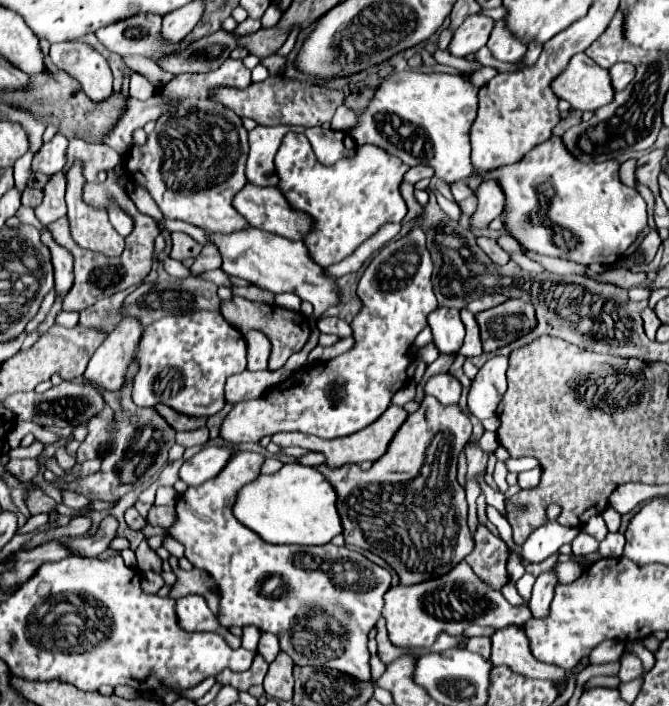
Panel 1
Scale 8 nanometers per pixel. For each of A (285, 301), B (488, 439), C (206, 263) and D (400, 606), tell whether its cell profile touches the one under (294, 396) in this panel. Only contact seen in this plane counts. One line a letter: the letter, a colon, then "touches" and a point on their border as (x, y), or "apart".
A: apart
B: apart
C: apart
D: apart

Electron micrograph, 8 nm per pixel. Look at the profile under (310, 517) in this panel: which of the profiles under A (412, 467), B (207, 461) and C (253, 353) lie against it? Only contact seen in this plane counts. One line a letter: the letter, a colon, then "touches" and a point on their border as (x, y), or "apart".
A: touches (336, 494)
B: apart
C: apart

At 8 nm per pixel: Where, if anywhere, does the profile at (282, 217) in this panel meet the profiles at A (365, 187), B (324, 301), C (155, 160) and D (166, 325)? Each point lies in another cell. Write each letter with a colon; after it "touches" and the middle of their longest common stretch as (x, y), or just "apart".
A: touches (296, 210)
B: touches (274, 232)
C: touches (236, 209)
D: apart

